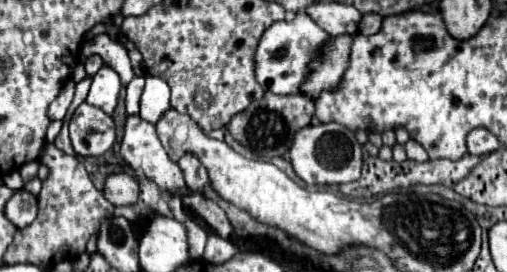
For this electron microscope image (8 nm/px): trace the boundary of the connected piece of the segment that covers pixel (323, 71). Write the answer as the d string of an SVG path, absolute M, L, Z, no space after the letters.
M344 34L334 38L334 50L330 50L330 62L326 62L326 66L318 66L318 70L310 74L310 82L302 86L302 92L306 96L318 98L322 90L334 90L340 84L342 74L346 72L348 66L350 46L352 46L352 36Z

